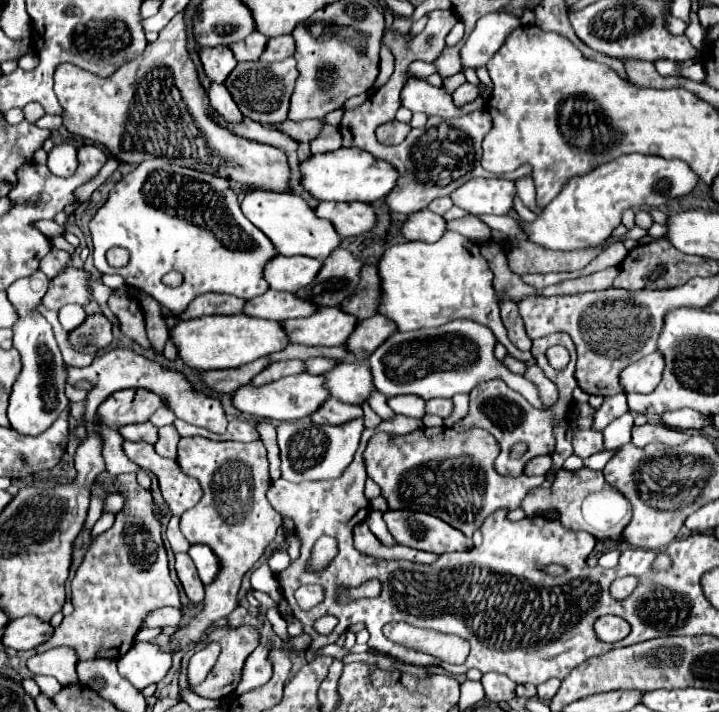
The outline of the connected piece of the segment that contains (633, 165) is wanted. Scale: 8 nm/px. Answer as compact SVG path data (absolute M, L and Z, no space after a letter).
M631 153L631 155L621 155L621 157L617 157L605 165L599 165L585 175L577 175L577 177L569 179L569 183L565 183L561 193L545 207L545 211L541 211L537 215L535 221L525 221L515 209L513 209L513 215L509 215L509 217L519 223L521 231L527 235L527 239L531 243L541 245L543 249L579 251L579 249L601 245L613 233L613 229L619 227L621 213L625 209L645 207L645 205L647 207L661 207L673 197L683 197L683 195L691 193L695 183L697 183L697 175L689 169L687 163L683 163L679 159L663 159L663 157L655 157L655 155Z

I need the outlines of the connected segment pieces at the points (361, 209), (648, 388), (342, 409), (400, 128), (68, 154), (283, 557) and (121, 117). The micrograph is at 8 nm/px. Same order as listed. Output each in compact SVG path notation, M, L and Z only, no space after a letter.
M321 201L315 209L319 219L329 219L341 237L353 237L369 231L375 225L375 211L369 203L327 203Z
M651 353L645 359L639 359L637 363L631 363L621 371L621 387L625 393L651 393L657 383L661 381L663 373L663 357L661 353Z
M329 397L317 411L315 415L311 415L313 423L319 425L341 425L345 421L351 421L355 417L361 417L363 409L359 405L351 405L351 403L343 403L339 399Z
M391 121L391 123L379 125L375 135L377 135L377 141L383 145L397 145L409 135L409 131L411 131L411 125L401 121Z
M71 143L55 145L47 155L47 167L53 175L69 177L77 169L77 149Z
M283 551L275 553L275 555L269 559L269 567L271 567L271 571L273 571L275 575L279 575L283 569L287 569L289 563L291 563L291 561L289 561L289 555L283 553Z
M183 13L175 15L171 23L159 31L159 37L155 43L149 43L147 49L129 63L123 63L111 77L99 77L93 75L81 67L75 67L71 63L63 63L55 69L55 95L63 109L63 127L69 133L75 133L79 137L95 139L97 143L105 145L119 163L139 165L147 159L155 159L161 155L167 155L173 163L185 165L189 169L197 169L203 173L213 173L217 177L253 185L259 189L269 191L289 191L289 167L287 167L287 155L277 149L263 143L253 143L249 139L241 139L239 135L233 135L227 127L221 127L211 117L211 103L197 79L197 71L193 61L187 53L187 39L185 39L185 23Z

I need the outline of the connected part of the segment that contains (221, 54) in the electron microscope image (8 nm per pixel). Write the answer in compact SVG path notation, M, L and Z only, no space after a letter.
M217 45L217 47L197 47L197 55L199 55L201 63L203 63L203 69L205 69L207 77L213 83L223 83L227 79L227 75L237 65L231 49L225 47L225 45Z

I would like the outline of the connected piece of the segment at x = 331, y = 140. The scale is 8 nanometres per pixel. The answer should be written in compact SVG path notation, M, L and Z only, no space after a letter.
M329 115L325 117L325 127L321 129L321 135L311 143L311 153L325 153L339 147L341 147L341 135L339 135L339 129L333 127L331 115Z

